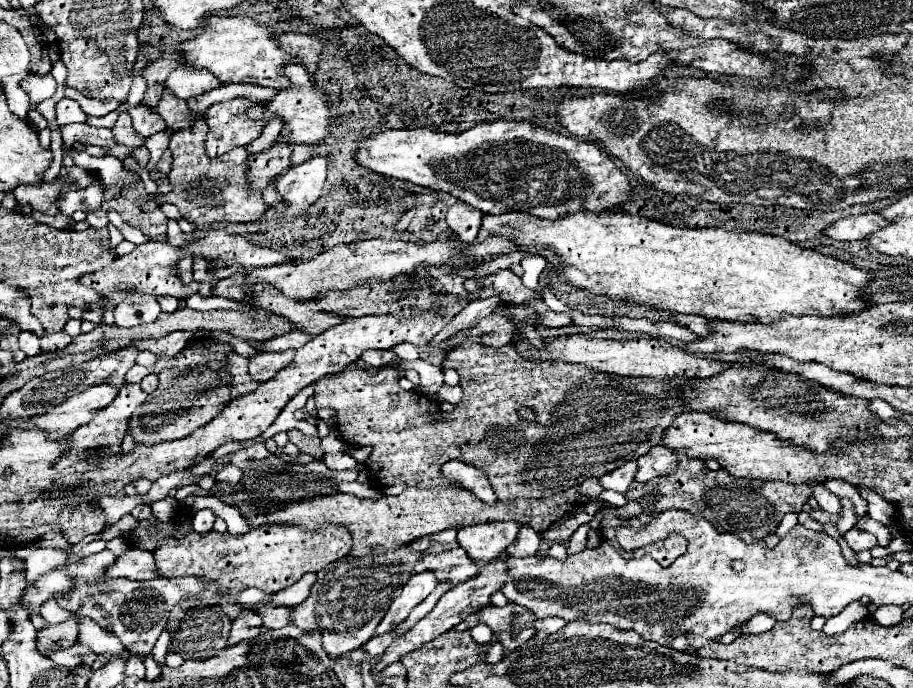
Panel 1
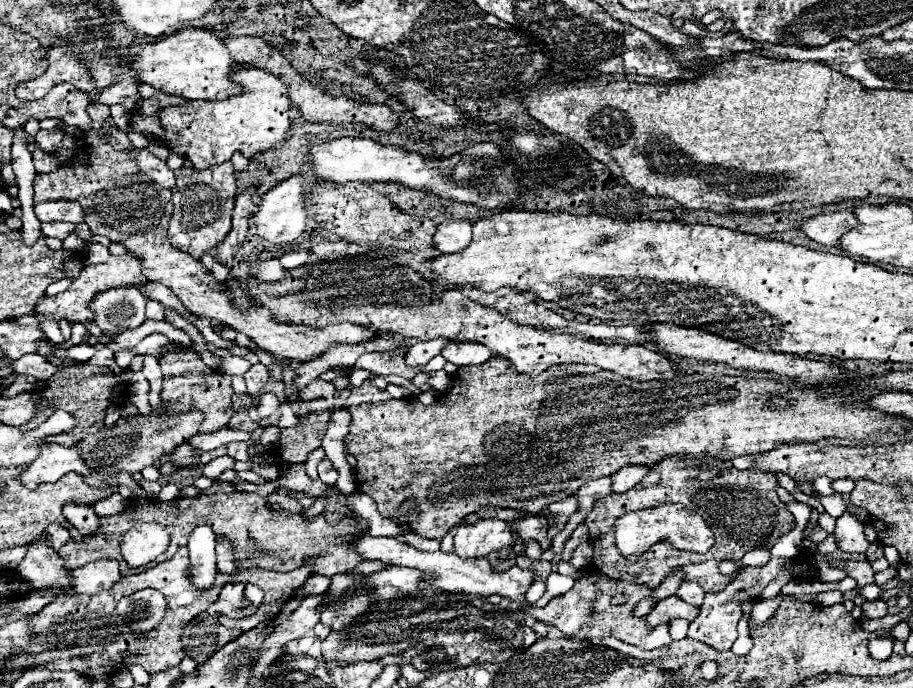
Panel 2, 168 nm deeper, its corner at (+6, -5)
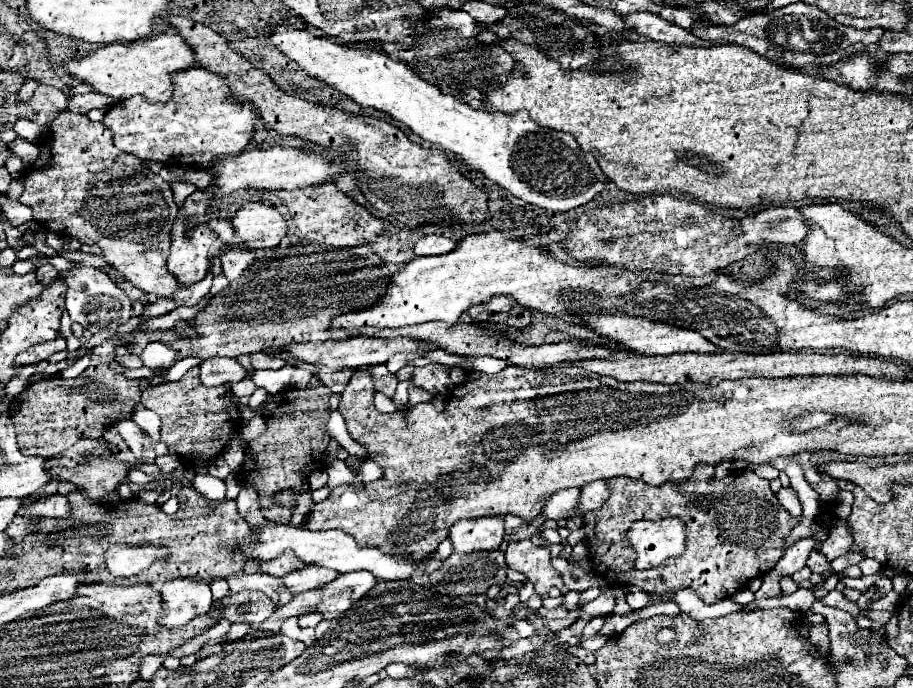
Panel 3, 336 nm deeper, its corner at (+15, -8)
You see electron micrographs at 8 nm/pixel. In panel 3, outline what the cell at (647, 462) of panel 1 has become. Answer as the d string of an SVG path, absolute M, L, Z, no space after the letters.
M592 481L582 489L578 511L582 515L594 511L604 503L604 499L608 499L608 481Z

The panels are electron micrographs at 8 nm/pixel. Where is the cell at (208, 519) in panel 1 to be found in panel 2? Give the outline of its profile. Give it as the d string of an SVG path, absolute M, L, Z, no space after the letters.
M197 526L189 536L189 580L197 590L209 590L217 576L215 536L209 526Z

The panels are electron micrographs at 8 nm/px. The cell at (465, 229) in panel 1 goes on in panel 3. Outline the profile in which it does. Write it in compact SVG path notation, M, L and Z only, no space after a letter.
M424 235L416 245L414 245L414 253L416 255L442 255L448 253L456 247L454 239L442 237L442 235Z

